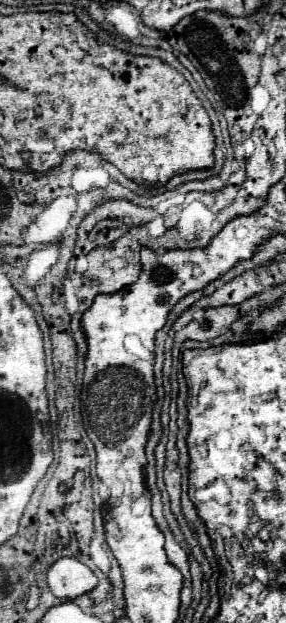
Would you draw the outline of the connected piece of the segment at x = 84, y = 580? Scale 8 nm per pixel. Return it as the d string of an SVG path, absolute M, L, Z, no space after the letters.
M59 558L47 570L47 584L53 596L61 600L73 600L91 592L97 586L97 576L77 558Z

